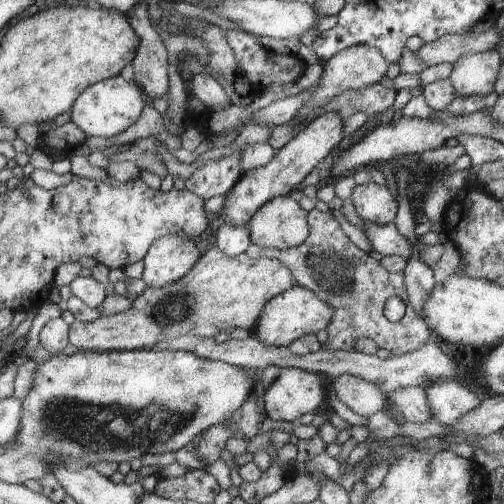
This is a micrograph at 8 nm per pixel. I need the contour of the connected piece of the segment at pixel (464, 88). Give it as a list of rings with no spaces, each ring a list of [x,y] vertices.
[[[495,50],[472,52],[452,64],[449,80],[455,86],[456,96],[486,96],[492,94],[502,58]]]

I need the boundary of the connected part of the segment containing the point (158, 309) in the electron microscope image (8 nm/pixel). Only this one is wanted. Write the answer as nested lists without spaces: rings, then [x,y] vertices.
[[[214,247],[199,258],[199,262],[180,281],[172,285],[154,288],[148,286],[132,302],[132,306],[124,312],[119,312],[110,316],[102,316],[94,322],[81,322],[76,320],[69,326],[69,345],[74,349],[84,352],[94,352],[94,350],[151,350],[152,346],[158,342],[168,339],[176,340],[186,335],[194,335],[200,338],[213,338],[219,332],[231,332],[235,328],[245,328],[251,333],[259,324],[260,317],[263,316],[263,308],[272,298],[278,294],[291,289],[297,282],[295,276],[288,266],[274,258],[260,257],[250,258],[246,252],[238,256],[226,256],[220,252],[220,248]]]

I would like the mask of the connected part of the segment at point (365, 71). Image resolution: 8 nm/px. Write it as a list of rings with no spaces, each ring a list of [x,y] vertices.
[[[355,45],[342,50],[335,57],[324,63],[324,73],[317,83],[318,88],[316,88],[316,92],[310,94],[310,98],[300,106],[300,110],[298,110],[298,113],[292,120],[292,126],[300,124],[304,120],[308,123],[310,114],[314,114],[324,104],[330,104],[332,98],[336,98],[338,94],[342,94],[346,90],[360,91],[364,88],[369,88],[372,84],[380,83],[380,80],[386,77],[388,67],[388,60],[384,57],[384,54],[380,53],[378,48],[367,45]]]

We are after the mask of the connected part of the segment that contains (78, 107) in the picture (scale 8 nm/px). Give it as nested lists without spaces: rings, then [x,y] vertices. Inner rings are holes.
[[[117,75],[110,79],[99,81],[93,86],[88,86],[78,101],[70,110],[71,122],[76,124],[87,137],[112,138],[132,126],[146,106],[146,96],[133,82],[126,82],[122,76]]]

